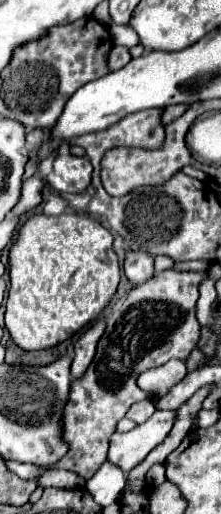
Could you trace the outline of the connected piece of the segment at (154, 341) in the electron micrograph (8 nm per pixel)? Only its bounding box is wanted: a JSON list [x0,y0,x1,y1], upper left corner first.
[53,269,205,479]

